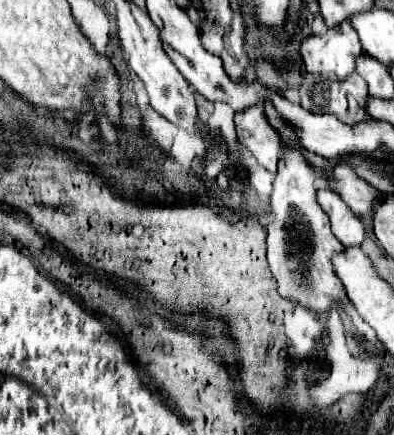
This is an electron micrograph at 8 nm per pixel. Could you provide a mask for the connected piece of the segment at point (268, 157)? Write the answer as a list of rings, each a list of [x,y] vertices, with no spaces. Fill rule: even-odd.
[[[260,105],[244,109],[236,113],[234,121],[236,121],[238,141],[258,159],[258,163],[264,169],[274,173],[278,169],[278,161],[284,145],[278,131],[270,127],[264,109]]]

